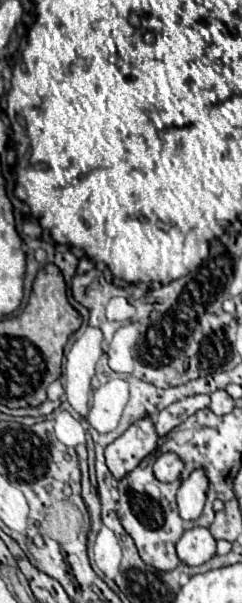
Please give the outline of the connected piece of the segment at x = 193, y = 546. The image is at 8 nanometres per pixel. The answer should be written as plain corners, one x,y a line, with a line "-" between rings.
204,527
186,531
176,545
176,553
184,565
202,565
216,555
216,539

